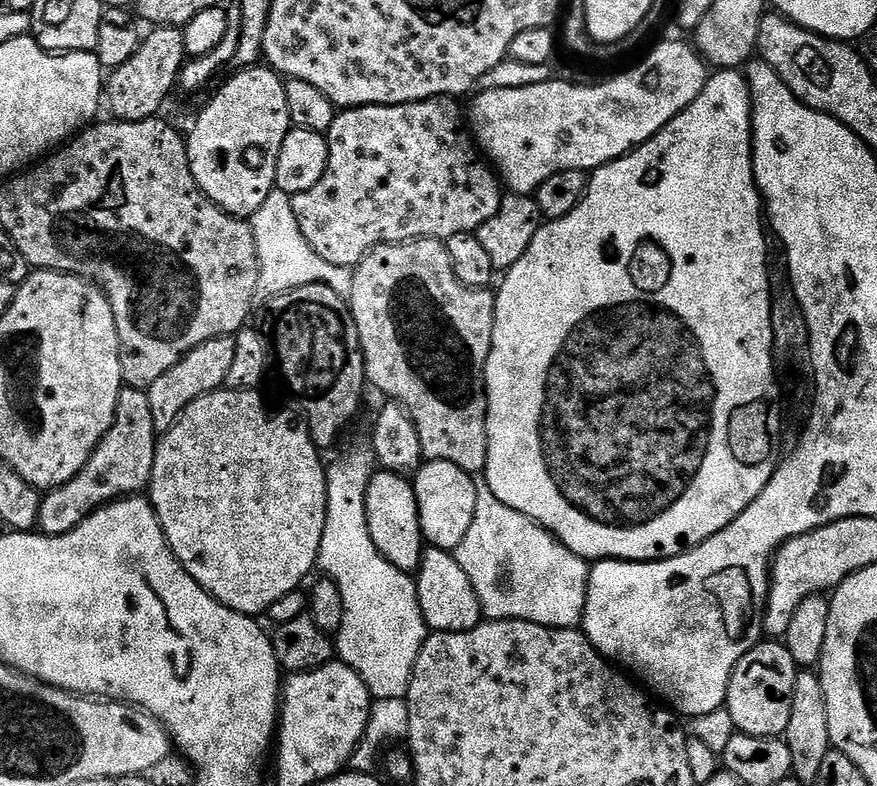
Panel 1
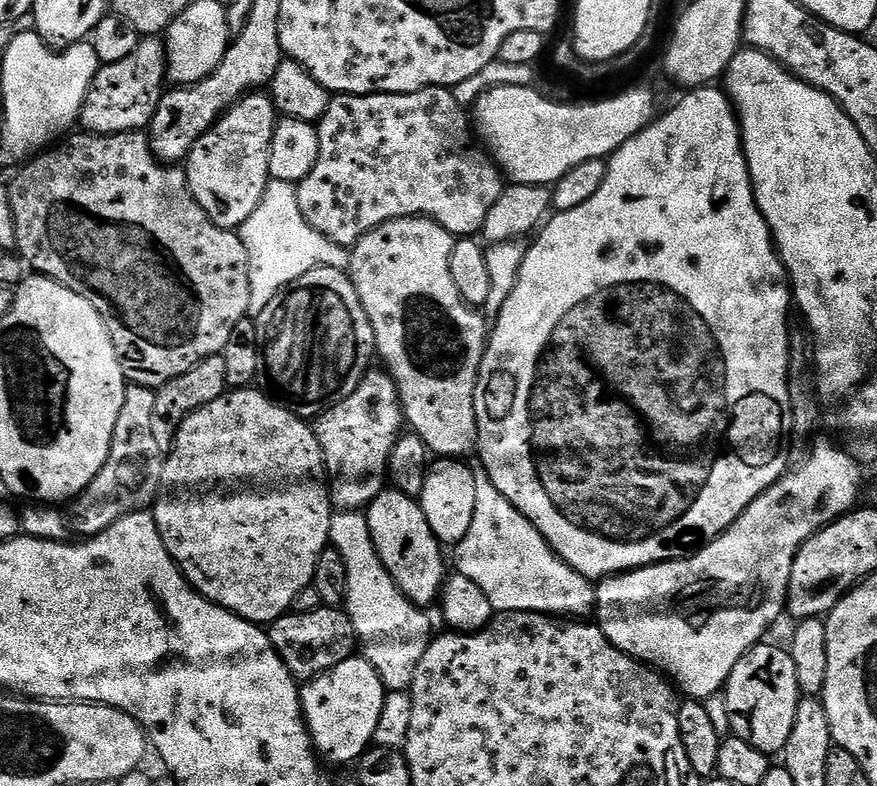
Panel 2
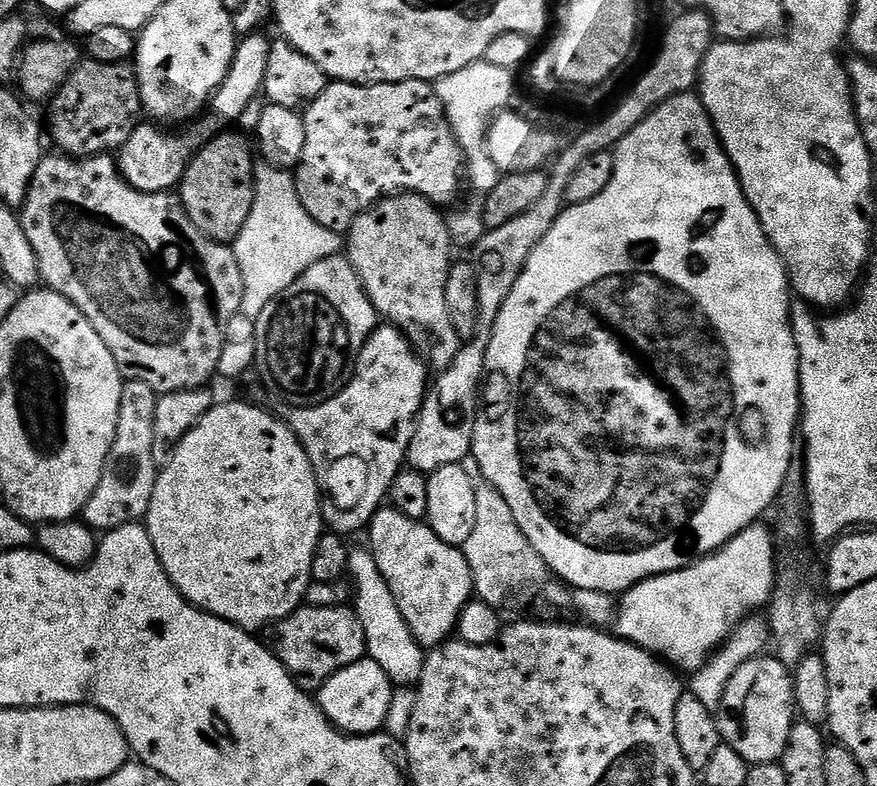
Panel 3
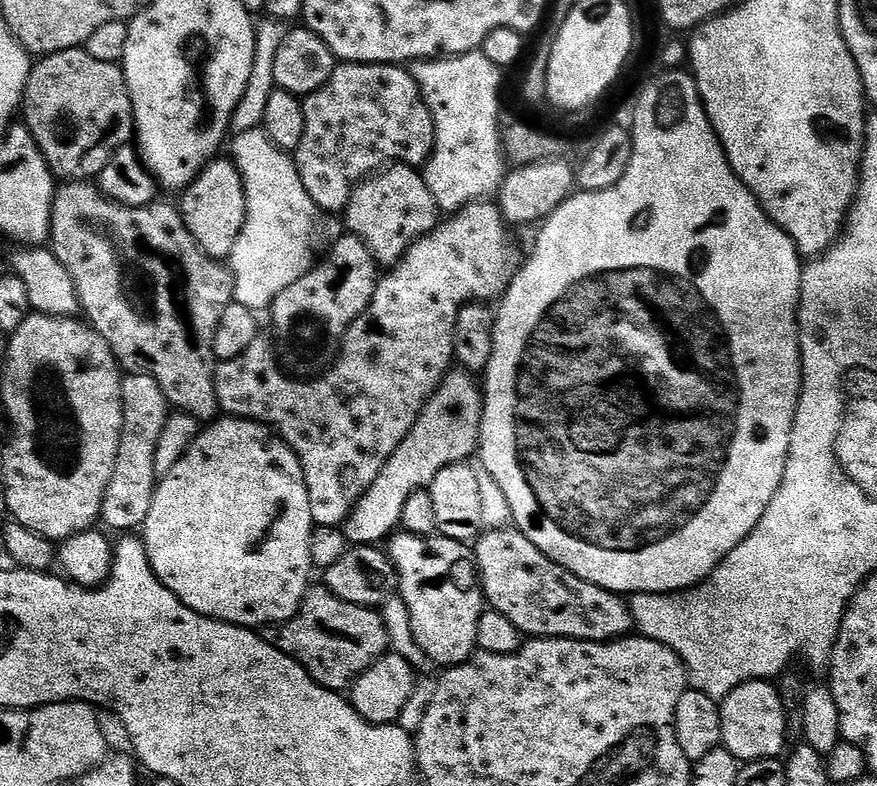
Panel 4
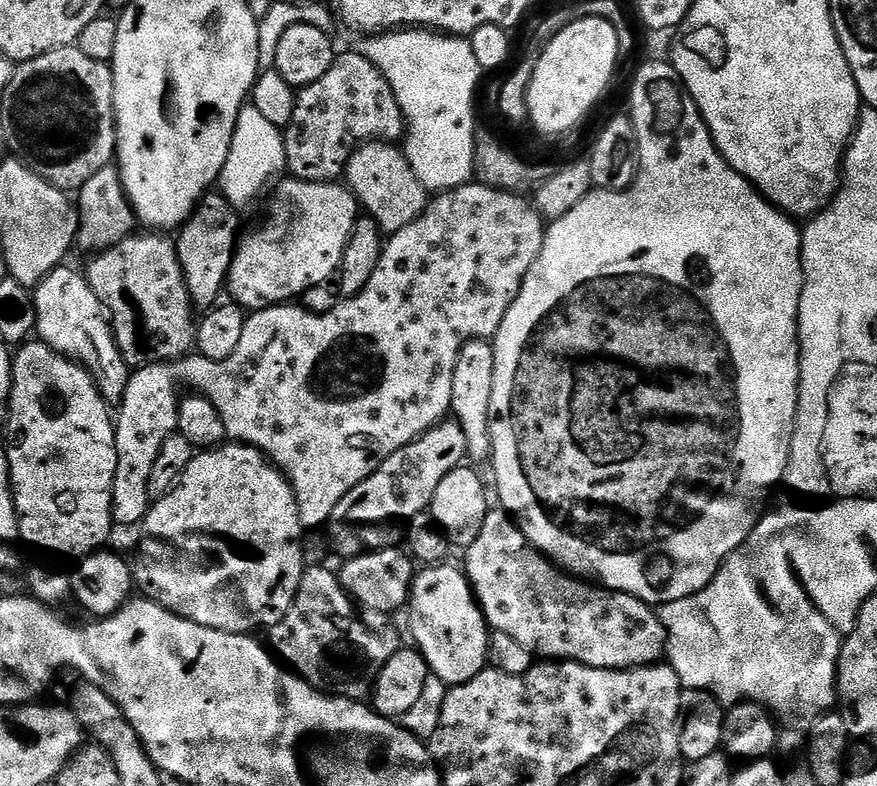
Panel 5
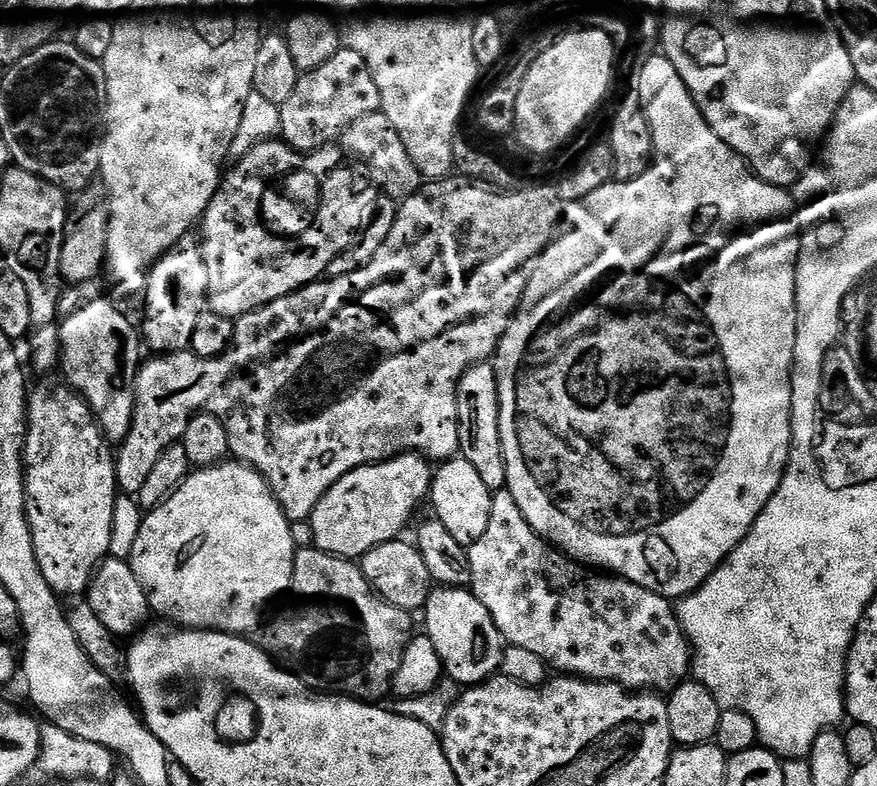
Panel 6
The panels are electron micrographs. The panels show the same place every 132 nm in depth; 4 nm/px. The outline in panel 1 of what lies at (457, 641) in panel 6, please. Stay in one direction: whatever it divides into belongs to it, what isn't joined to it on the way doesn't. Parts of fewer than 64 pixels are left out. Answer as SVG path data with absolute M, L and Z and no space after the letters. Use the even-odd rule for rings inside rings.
M377 470L370 478L370 486L366 490L366 522L370 526L370 538L374 538L374 546L387 558L398 570L412 574L419 569L420 559L426 551L426 541L420 529L418 518L418 502L413 481L407 476L399 476L393 472Z

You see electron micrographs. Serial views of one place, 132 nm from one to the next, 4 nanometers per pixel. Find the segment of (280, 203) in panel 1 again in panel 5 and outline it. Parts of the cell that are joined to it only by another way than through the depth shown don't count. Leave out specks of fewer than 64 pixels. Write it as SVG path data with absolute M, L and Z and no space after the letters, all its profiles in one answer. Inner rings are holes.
M252 103L245 104L234 126L234 138L230 138L230 154L226 154L226 166L218 181L218 191L237 210L248 208L287 169L284 133L270 122Z

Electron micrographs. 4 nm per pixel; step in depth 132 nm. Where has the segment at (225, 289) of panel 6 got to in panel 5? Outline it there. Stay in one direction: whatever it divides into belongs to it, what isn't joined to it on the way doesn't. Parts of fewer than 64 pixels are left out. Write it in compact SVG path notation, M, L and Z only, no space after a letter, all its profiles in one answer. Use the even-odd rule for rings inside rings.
M287 179L275 185L276 201L268 212L268 228L245 231L232 256L226 292L245 310L287 304L311 288L327 285L328 279L339 273L348 237L358 219L356 195L343 183L311 184Z

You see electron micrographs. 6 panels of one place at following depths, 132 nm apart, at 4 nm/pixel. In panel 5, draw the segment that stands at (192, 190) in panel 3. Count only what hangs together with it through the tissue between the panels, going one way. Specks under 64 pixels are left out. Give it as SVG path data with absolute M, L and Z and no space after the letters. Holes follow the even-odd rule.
M213 190L201 198L200 205L179 229L180 237L175 237L176 253L184 271L184 281L197 309L207 310L213 307L225 291L232 256L236 252L238 233L241 231L240 220L236 216L239 216L237 209L219 191Z

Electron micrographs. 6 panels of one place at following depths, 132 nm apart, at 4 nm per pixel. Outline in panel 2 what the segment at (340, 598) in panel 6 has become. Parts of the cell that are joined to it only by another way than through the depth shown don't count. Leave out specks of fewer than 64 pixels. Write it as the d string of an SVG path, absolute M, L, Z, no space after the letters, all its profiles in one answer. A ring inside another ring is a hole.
M321 606L309 612L292 612L277 618L267 629L268 641L274 646L278 658L290 670L293 678L300 682L307 682L314 676L329 672L338 662L346 662L357 651L358 641L356 631L350 622L347 611L336 606Z

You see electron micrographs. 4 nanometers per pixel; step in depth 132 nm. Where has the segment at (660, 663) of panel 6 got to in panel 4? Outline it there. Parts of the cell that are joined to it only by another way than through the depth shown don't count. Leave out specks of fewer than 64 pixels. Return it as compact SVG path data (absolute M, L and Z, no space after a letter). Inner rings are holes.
M509 526L507 528L494 528L485 531L483 535L475 541L474 551L476 554L476 569L480 571L480 587L484 590L484 598L487 607L493 612L502 614L502 618L510 618L510 622L514 622L514 626L518 626L521 634L528 638L566 638L568 640L589 640L590 642L604 642L605 640L618 640L627 637L633 631L632 615L628 610L628 600L623 595L607 592L605 588L599 588L589 582L578 578L574 574L570 574L570 570L566 570L562 566L558 566L546 554L542 554L542 550L538 550L538 546L534 546L534 542L530 542L530 538L526 538L526 534L522 534L519 528Z

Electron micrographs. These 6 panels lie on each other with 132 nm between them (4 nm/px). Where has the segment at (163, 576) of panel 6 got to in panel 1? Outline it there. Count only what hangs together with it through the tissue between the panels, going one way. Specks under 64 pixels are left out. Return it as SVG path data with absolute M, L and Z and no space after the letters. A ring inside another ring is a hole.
M221 390L190 402L190 406L182 410L182 414L171 424L168 431L159 437L150 485L152 508L156 511L158 522L166 534L166 542L178 558L178 562L191 574L194 582L198 582L198 586L205 588L218 602L222 602L230 610L241 612L243 616L253 618L259 617L259 612L260 615L267 613L268 608L274 606L278 598L282 598L282 594L297 591L301 587L300 583L304 579L307 581L313 575L312 568L314 572L320 559L322 534L326 526L326 486L328 485L326 464L325 461L320 461L321 449L316 447L307 427L295 415L287 411L284 411L285 413L271 412L264 405L264 400L260 395L259 391Z

